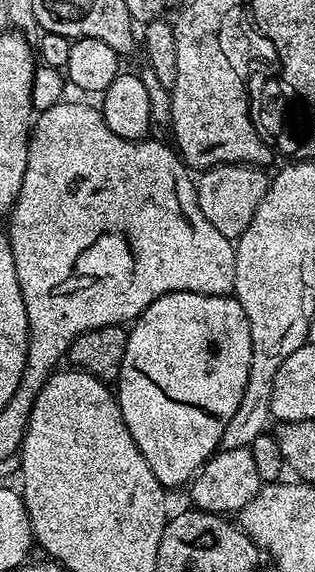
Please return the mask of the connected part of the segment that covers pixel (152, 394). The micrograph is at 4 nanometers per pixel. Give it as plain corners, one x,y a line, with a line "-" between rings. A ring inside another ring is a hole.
173,292
154,300
135,322
131,323
126,340
126,356
122,356
122,368
118,379
118,401
122,420
134,440
134,444
142,452
146,464
150,464
150,472
154,472
156,479
161,486
171,488
171,486
183,487
191,483
197,472
204,467
204,463
216,453
222,436
226,432
226,424
238,412
238,404
242,404
242,396
246,392
246,380
250,376
250,356
252,355
252,341
250,340
250,320
246,320
246,312
242,304
235,296
225,296
222,294
195,294
194,292

